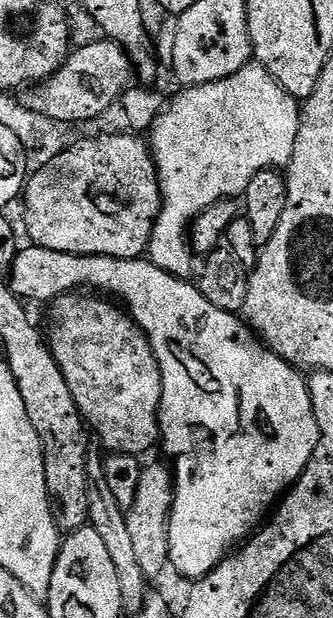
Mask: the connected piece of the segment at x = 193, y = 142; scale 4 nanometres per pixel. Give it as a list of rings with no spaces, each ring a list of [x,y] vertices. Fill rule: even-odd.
[[[256,63],[245,65],[229,78],[182,88],[179,93],[147,130],[161,188],[161,210],[153,225],[147,259],[171,275],[189,279],[195,273],[194,258],[177,257],[177,245],[186,244],[193,220],[211,203],[240,198],[259,171],[288,166],[299,135],[302,106]]]

